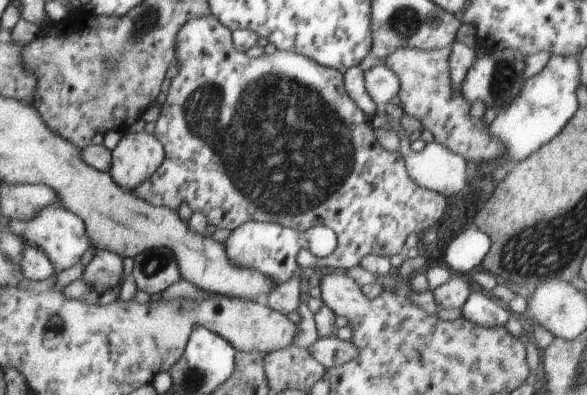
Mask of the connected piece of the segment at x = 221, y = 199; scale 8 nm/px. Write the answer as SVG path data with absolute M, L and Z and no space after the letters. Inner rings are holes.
M203 16L203 18L193 18L193 20L189 20L187 24L183 24L181 26L181 30L179 30L179 34L177 34L177 44L175 44L175 56L177 56L177 64L179 65L179 74L172 79L171 85L169 86L167 98L165 103L162 104L161 112L159 114L158 120L156 121L154 135L157 137L157 140L161 142L165 152L165 158L163 159L163 164L157 168L157 172L149 178L149 180L145 180L145 182L141 183L139 187L133 188L131 192L137 198L141 198L141 200L145 200L145 202L149 202L151 206L167 206L167 208L173 208L175 212L179 212L180 205L182 203L186 203L189 208L191 208L192 212L203 212L205 214L205 220L207 220L207 224L216 226L216 228L225 228L228 230L235 230L237 226L241 226L241 224L245 224L245 222L249 221L261 221L261 222L270 222L273 224L279 224L279 226L285 226L285 228L293 228L293 230L306 231L310 228L313 228L317 225L327 226L331 228L333 232L335 232L337 236L337 247L335 250L326 257L316 257L309 251L307 248L301 248L299 250L299 254L297 256L298 266L302 269L306 268L314 268L317 266L320 270L324 269L326 271L330 270L347 270L349 268L353 268L360 264L361 260L365 258L367 255L375 255L375 256L384 256L390 258L395 254L404 253L403 244L405 244L405 240L407 240L407 236L411 236L411 234L417 234L428 231L431 228L435 228L440 222L442 222L445 212L445 208L447 208L447 197L443 196L443 194L434 191L427 190L427 188L421 188L418 184L415 184L411 178L409 178L409 173L407 172L407 167L405 166L405 160L403 160L403 155L400 151L391 152L385 150L383 146L377 141L375 138L375 134L373 133L373 126L371 123L371 119L353 102L353 99L347 94L345 90L345 85L343 84L343 73L339 72L335 69L327 68L322 64L317 64L311 58L307 58L307 56L303 56L302 54L285 51L276 50L273 54L263 53L262 56L259 57L249 57L246 53L241 53L238 50L235 50L233 46L232 39L232 30L229 28L225 28L225 25L222 22L219 22L215 16Z

